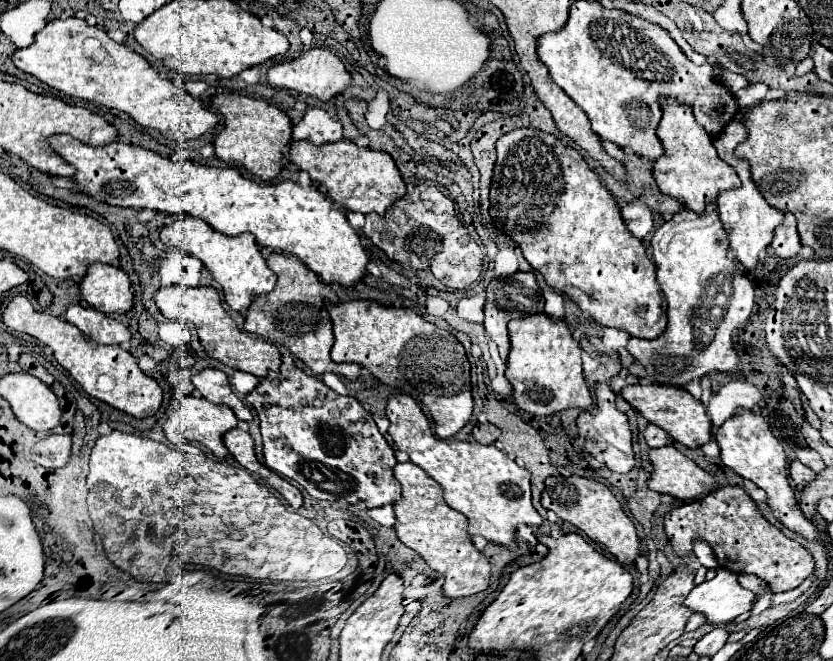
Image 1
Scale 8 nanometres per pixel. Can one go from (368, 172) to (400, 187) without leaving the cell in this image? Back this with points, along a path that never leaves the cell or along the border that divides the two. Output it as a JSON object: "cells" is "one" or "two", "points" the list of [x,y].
{"cells":"one","points":[[385,179]]}

